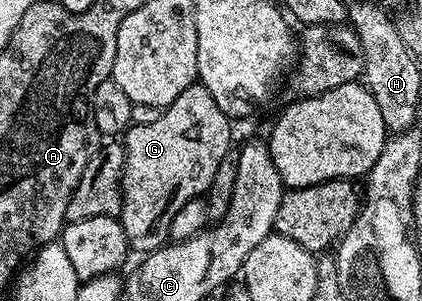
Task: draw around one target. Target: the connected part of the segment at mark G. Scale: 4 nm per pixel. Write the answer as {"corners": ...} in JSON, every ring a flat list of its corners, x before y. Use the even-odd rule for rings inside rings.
{"corners":[[195,82,176,98,156,118,156,122,148,125,131,123,124,133,124,170,122,171,122,229,126,235,126,243,138,254,149,254,163,247,170,240,172,217,180,214,184,202,199,199,210,188,212,177,216,174,216,166,227,159,230,148,231,117,216,106,216,98,208,94,201,82]]}

